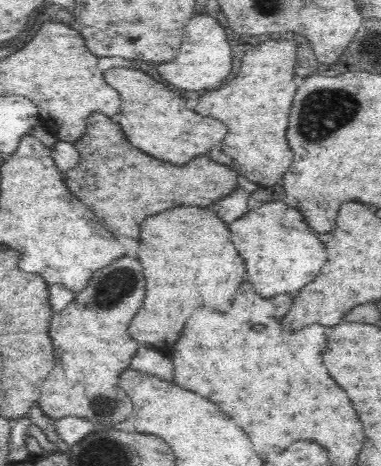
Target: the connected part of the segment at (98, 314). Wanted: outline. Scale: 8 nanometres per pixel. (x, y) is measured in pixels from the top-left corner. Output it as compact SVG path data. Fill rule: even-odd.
M128 255L95 271L72 305L54 312L50 337L54 341L54 369L44 381L40 408L53 420L76 416L102 424L122 424L133 415L133 402L118 387L118 377L130 367L138 343L128 335L132 317L144 303L146 283L138 259Z

